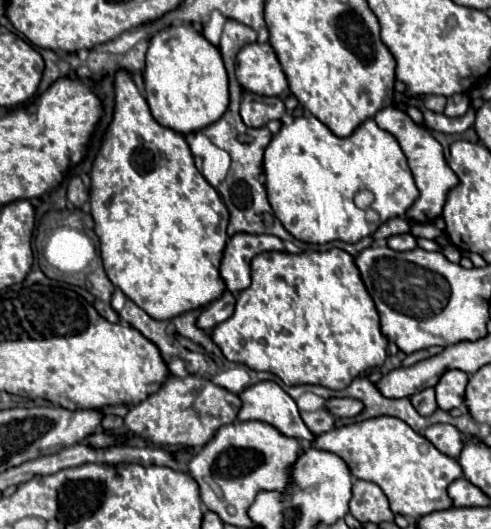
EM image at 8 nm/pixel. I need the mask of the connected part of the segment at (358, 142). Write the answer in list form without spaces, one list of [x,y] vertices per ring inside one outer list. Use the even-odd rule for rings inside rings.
[[[310,114],[294,118],[266,146],[264,176],[276,218],[294,238],[310,244],[334,240],[354,244],[374,234],[386,220],[402,216],[418,198],[418,188],[400,144],[372,120],[360,124],[352,136],[338,138]],[[360,190],[374,194],[372,210],[380,214],[378,222],[368,222],[366,212],[356,208],[354,194]]]

